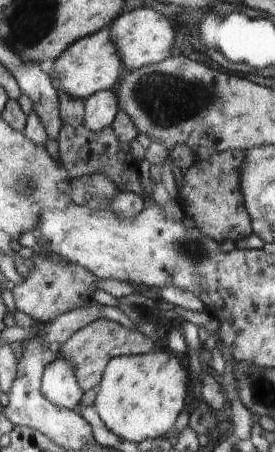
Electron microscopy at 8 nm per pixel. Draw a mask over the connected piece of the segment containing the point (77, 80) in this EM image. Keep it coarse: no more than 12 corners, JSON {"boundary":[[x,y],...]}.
{"boundary":[[107,27],[74,41],[46,69],[85,100],[113,91],[123,64]]}

